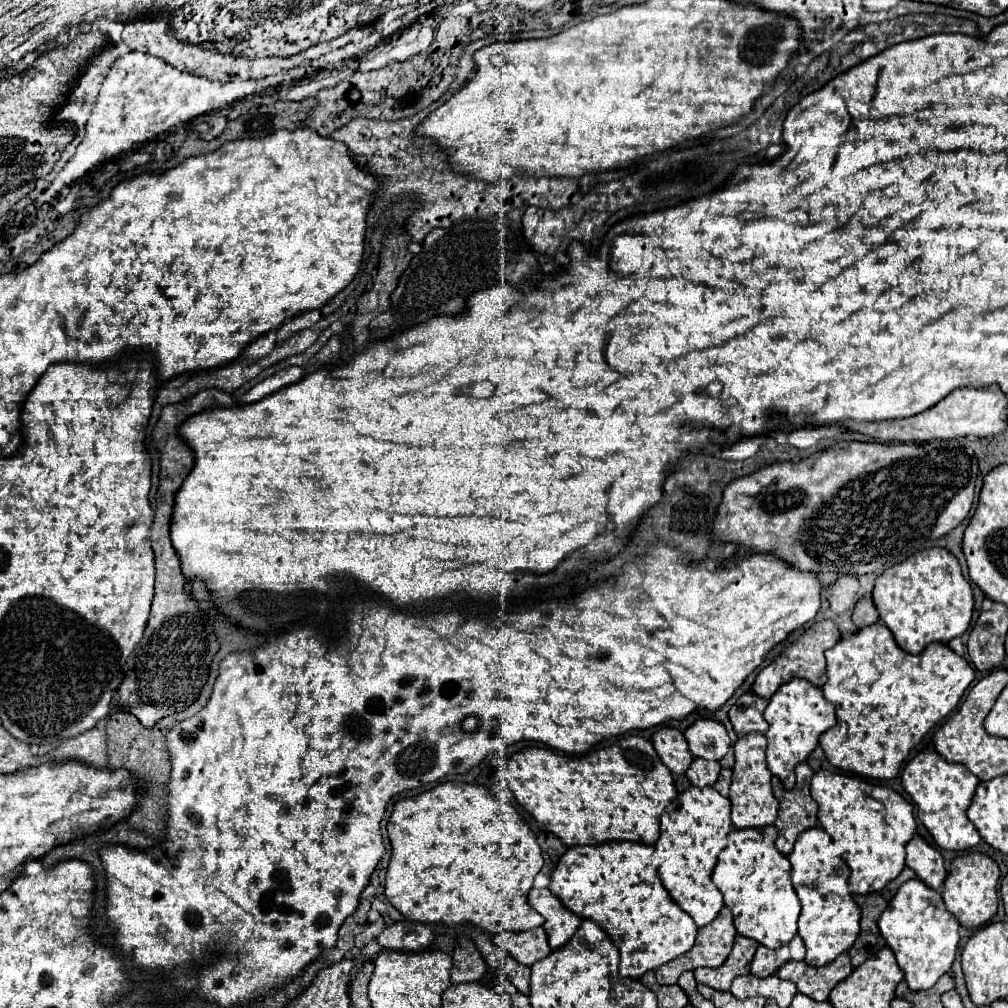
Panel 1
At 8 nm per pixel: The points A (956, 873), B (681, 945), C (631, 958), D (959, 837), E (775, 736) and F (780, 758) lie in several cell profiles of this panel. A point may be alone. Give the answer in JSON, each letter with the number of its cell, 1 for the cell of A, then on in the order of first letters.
{"A":1,"B":2,"C":2,"D":3,"E":4,"F":4}

